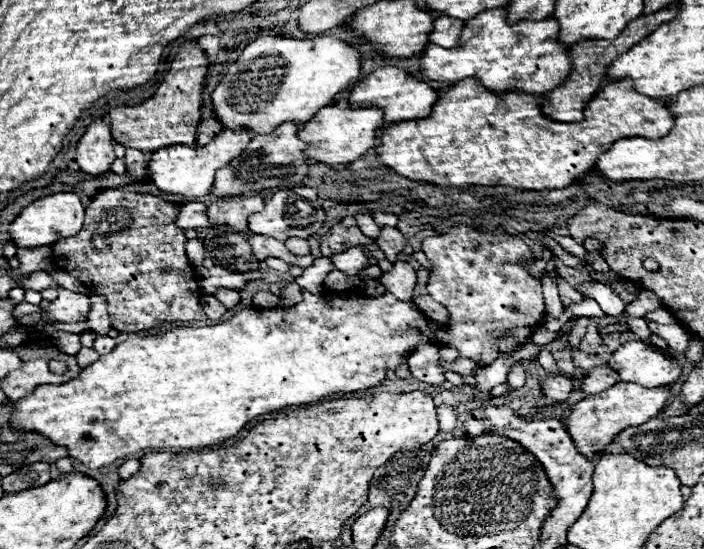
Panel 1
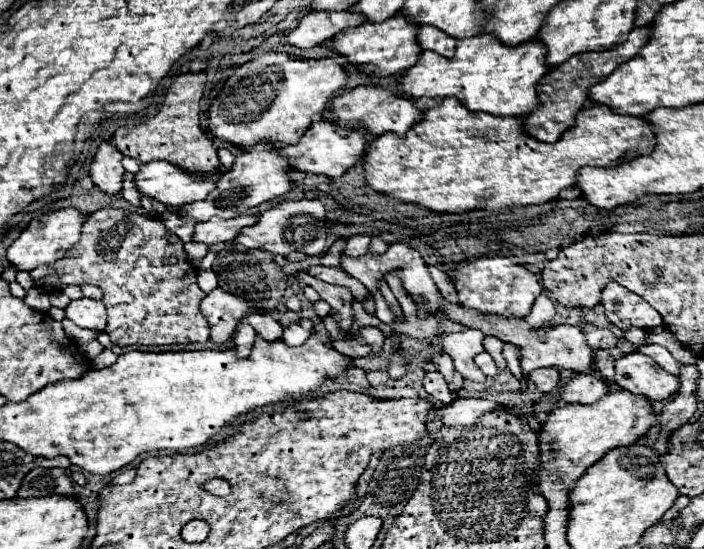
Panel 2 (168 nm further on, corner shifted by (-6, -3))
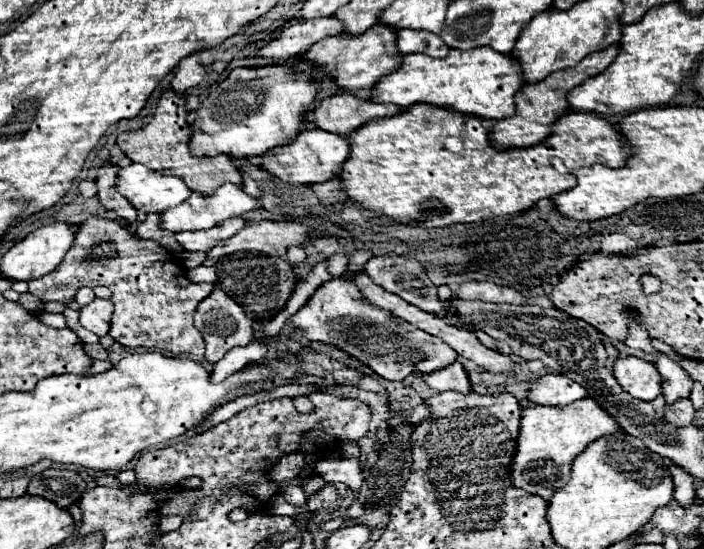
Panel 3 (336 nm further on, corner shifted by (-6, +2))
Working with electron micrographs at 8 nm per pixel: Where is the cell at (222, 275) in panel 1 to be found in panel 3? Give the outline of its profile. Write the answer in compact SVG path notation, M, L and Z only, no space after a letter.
M214 289L204 301L200 301L196 313L194 313L194 327L202 333L206 341L206 361L208 363L218 363L232 347L244 347L254 339L254 329L252 329L252 319L248 319L242 311L242 307L230 299L222 289Z

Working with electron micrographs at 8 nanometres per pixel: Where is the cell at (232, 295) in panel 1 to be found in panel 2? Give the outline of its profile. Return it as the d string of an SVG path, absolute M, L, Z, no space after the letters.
M250 312L250 316L246 316L246 322L264 338L264 340L280 340L282 338L282 324L268 312L260 314L260 312Z

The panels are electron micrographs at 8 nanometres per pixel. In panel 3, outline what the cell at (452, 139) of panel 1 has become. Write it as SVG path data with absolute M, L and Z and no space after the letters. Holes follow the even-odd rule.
M414 105L394 117L368 121L362 129L356 129L346 137L350 143L350 155L340 173L342 191L362 209L398 219L404 225L422 223L424 227L450 227L456 223L476 223L494 215L520 213L536 205L540 199L550 199L566 189L572 189L576 185L576 177L567 171L604 163L608 167L622 167L630 157L630 149L622 143L622 135L614 129L614 125L594 113L570 111L552 125L552 133L546 141L534 147L508 151L494 151L488 143L488 129L482 123L484 121L478 117L430 105ZM448 137L458 137L462 141L462 151L448 151L444 147Z

